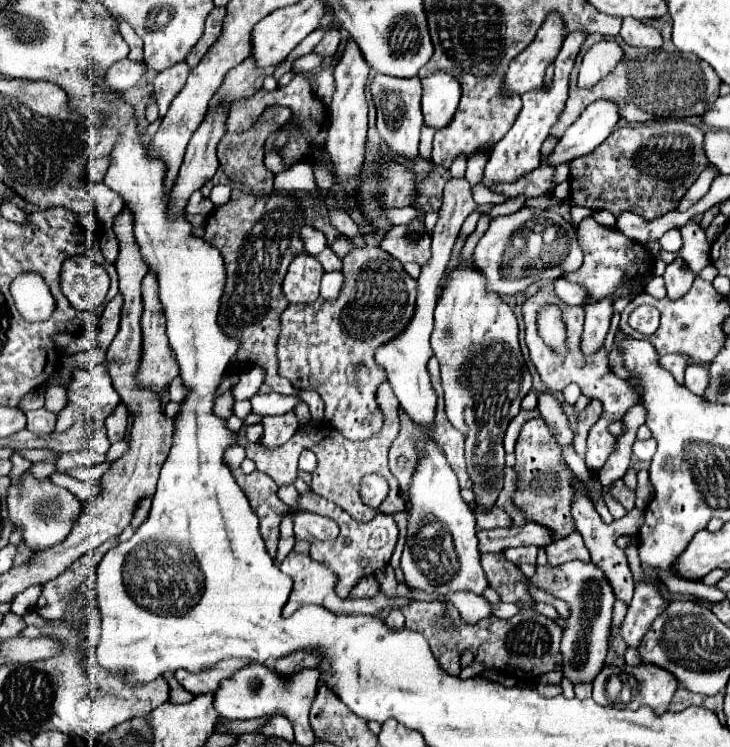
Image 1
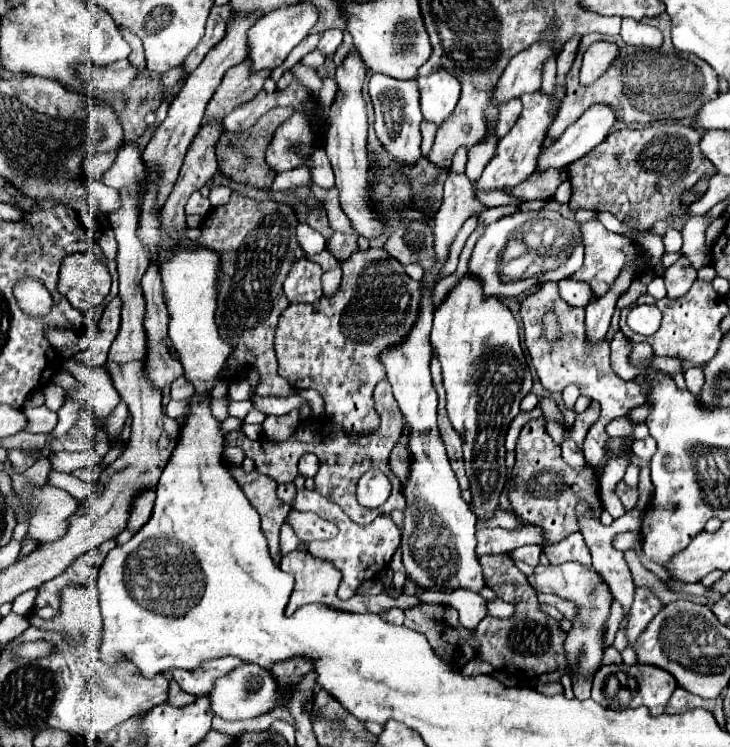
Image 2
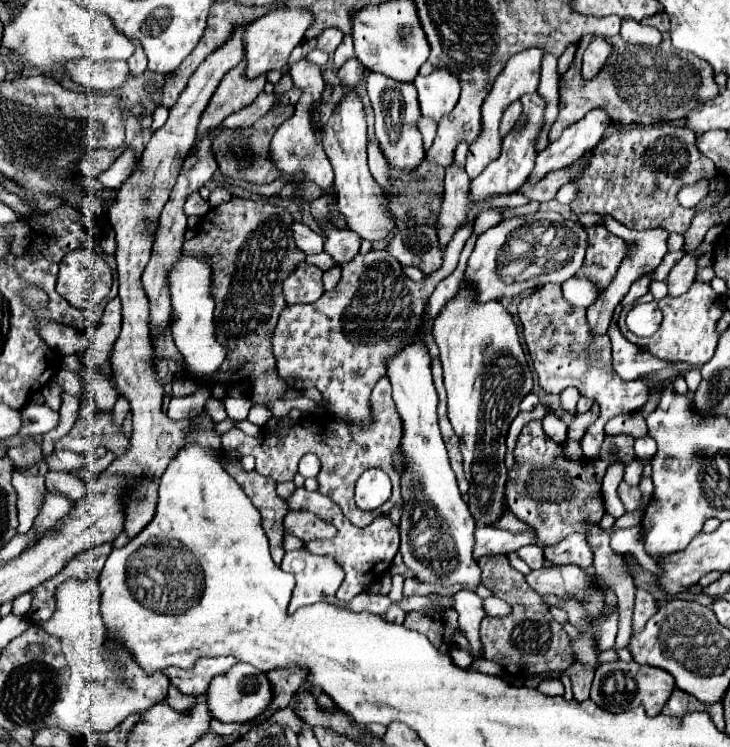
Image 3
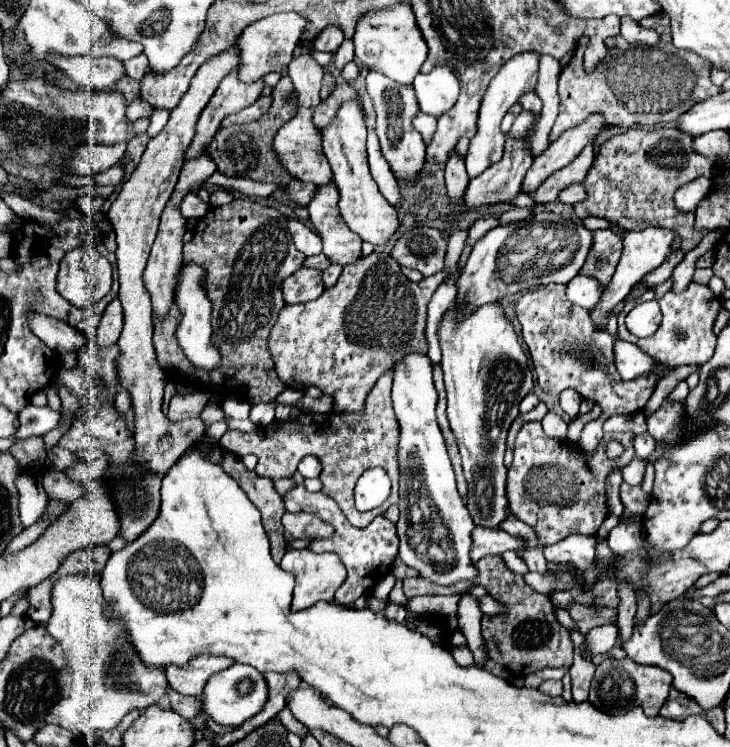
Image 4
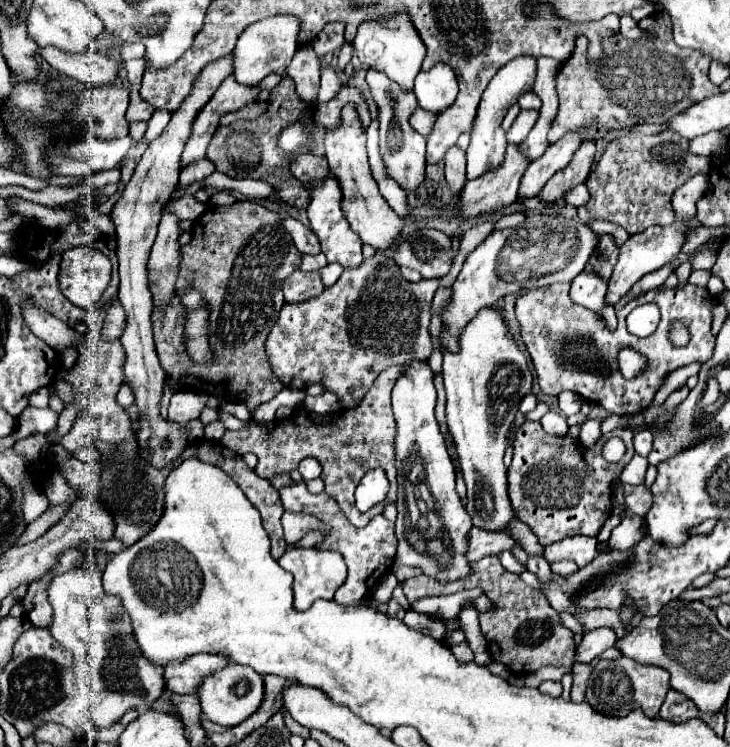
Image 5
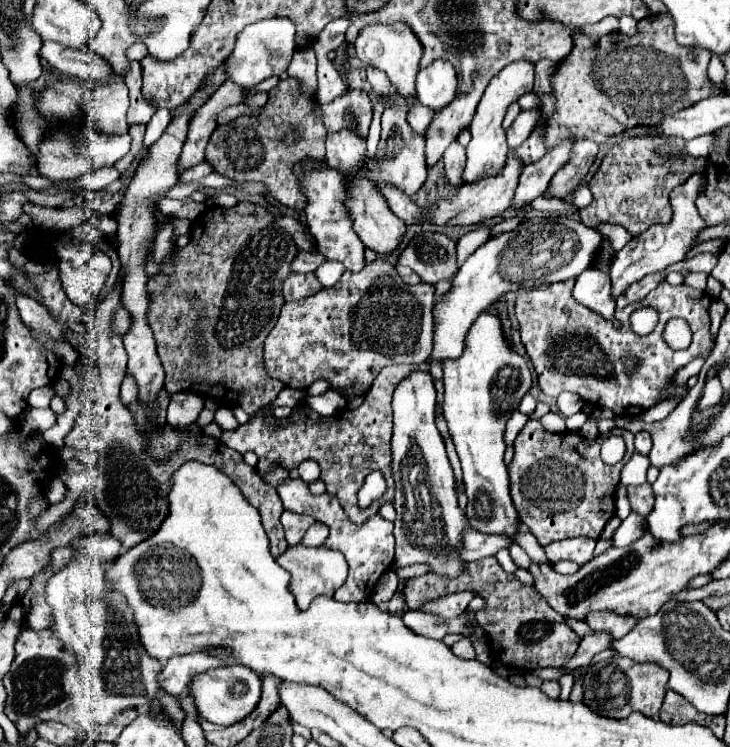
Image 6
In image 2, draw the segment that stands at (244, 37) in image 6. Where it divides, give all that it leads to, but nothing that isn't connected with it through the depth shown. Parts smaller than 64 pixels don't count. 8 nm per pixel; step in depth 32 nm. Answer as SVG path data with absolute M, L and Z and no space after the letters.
M298 2L294 6L272 10L270 14L262 16L248 30L248 46L250 46L248 58L252 60L252 70L280 66L286 60L286 56L292 52L292 48L298 46L310 34L312 26L316 26L318 16L320 16L320 10L312 2Z

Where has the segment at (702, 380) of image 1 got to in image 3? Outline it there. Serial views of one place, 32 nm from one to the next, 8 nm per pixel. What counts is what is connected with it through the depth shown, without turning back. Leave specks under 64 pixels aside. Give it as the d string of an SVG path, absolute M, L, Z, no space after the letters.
M690 368L690 370L684 374L684 380L686 380L686 384L688 384L688 392L694 394L696 388L700 386L700 380L702 380L700 368Z

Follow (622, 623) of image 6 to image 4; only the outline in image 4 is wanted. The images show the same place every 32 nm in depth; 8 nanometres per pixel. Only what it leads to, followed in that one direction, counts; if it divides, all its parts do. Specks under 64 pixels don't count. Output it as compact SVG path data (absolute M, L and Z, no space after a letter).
M570 604L566 610L574 618L574 624L580 628L582 634L588 634L590 628L594 628L594 626L600 626L600 624L606 624L606 622L616 620L616 610L612 610L612 608L604 608L602 612L600 610L594 610L592 612L592 610L584 608L584 606Z

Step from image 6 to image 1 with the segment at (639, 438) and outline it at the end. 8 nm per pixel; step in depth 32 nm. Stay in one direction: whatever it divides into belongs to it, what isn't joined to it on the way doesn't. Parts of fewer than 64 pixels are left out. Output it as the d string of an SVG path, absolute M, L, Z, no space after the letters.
M654 438L644 440L644 442L636 440L634 446L632 446L632 450L634 450L634 456L636 456L640 462L650 462L652 456L654 456L654 452L656 452L656 440L654 440Z

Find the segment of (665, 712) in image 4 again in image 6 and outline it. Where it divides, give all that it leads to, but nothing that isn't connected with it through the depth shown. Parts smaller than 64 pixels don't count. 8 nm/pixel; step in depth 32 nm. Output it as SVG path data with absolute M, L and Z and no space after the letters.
M668 690L666 692L666 700L660 708L660 720L668 722L668 724L684 724L684 722L700 722L704 726L710 726L710 722L714 722L712 716L704 716L700 714L692 704L688 704L688 700L684 700L680 694Z

